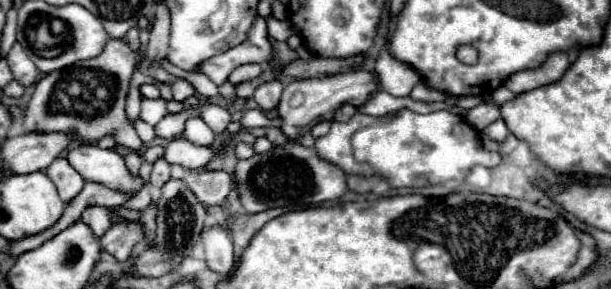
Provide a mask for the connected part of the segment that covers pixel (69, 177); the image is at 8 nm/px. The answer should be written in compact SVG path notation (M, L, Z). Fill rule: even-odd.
M63 157L55 159L47 169L45 169L45 175L55 183L57 191L59 191L59 197L67 203L71 201L85 185L85 179L81 179L81 175L71 167L71 163Z

